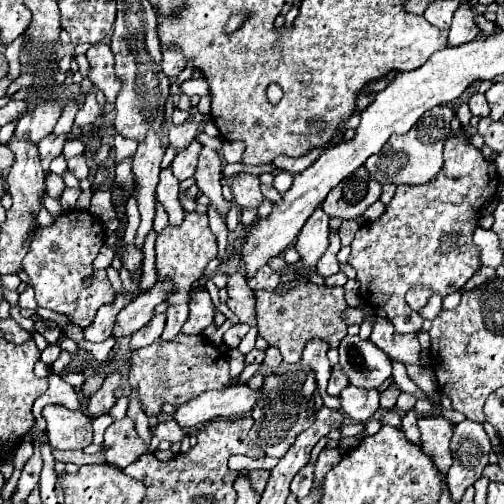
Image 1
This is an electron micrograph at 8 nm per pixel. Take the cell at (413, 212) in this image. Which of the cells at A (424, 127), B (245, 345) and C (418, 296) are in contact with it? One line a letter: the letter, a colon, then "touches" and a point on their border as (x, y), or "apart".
A: touches (437, 172)
B: apart
C: touches (411, 287)

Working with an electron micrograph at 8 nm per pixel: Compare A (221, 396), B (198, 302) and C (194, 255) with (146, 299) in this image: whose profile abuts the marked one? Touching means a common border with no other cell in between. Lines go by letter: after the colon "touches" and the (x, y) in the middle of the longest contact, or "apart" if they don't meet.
A: apart
B: apart
C: touches (172, 287)

